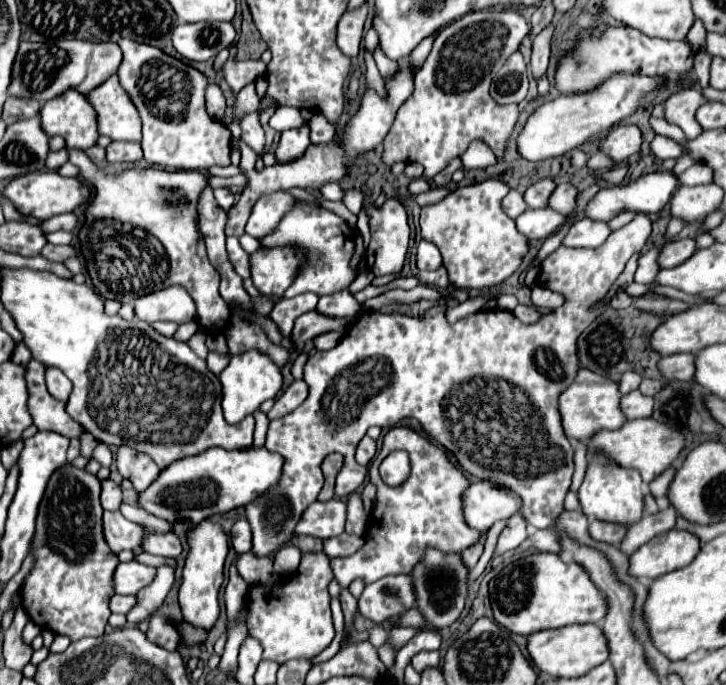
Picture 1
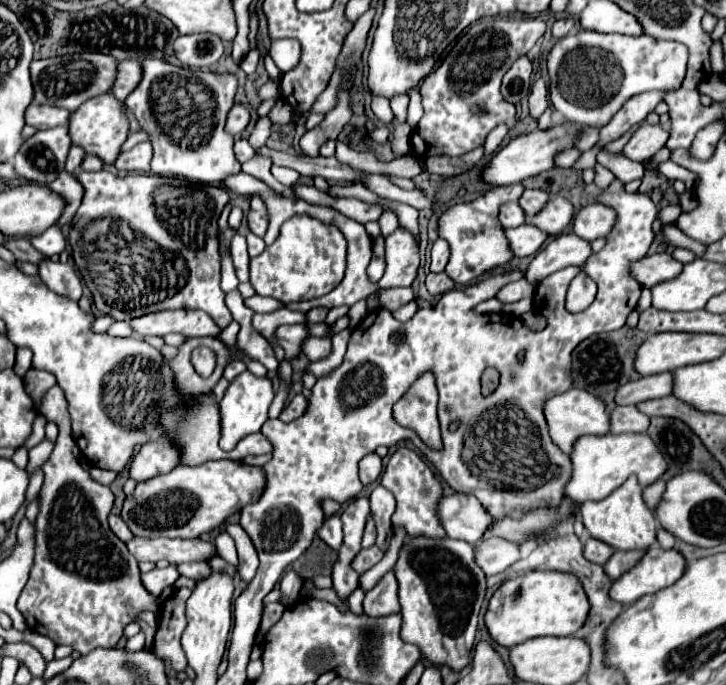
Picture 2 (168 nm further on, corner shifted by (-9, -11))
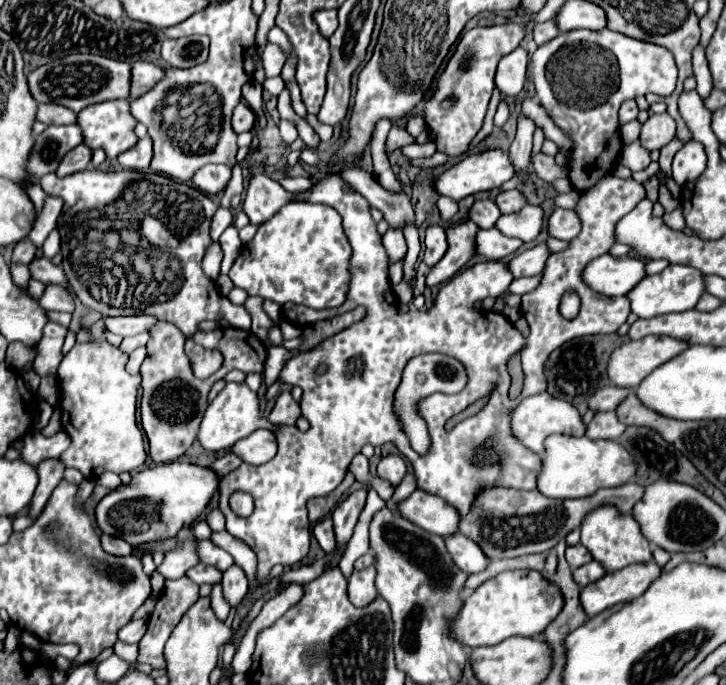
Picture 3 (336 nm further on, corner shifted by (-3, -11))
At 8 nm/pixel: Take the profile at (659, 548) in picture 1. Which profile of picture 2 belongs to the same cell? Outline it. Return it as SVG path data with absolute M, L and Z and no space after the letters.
M652 547L648 555L644 555L630 571L612 583L608 595L622 605L632 605L648 593L670 587L678 577L682 577L684 567L686 561L680 551Z

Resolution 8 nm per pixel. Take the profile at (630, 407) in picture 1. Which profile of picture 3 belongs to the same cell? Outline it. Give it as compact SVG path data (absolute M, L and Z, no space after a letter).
M616 411L596 413L596 417L588 423L586 437L590 439L618 439L626 431L626 425L618 419Z

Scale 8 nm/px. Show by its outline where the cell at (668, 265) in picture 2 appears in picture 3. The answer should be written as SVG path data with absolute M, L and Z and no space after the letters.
M602 255L588 263L584 271L584 281L596 293L604 293L608 297L628 295L636 283L646 277L646 261L642 257L612 257Z

